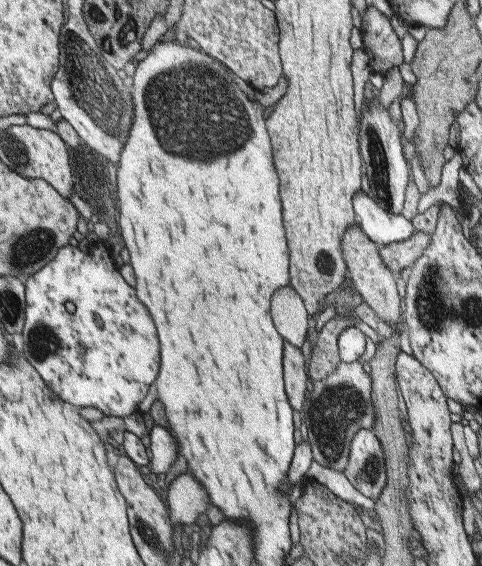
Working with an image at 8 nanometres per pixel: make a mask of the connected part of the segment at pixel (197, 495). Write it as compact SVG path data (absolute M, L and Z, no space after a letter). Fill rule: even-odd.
M180 474L167 488L162 488L174 525L191 525L208 510L211 502L204 487L190 474Z

